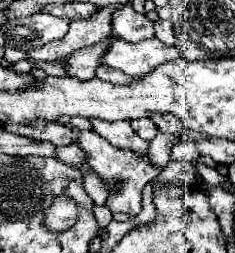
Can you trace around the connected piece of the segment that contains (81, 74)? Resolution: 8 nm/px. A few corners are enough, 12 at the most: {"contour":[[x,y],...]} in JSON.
{"contour":[[108,42],[78,50],[62,66],[70,76],[92,80]]}

